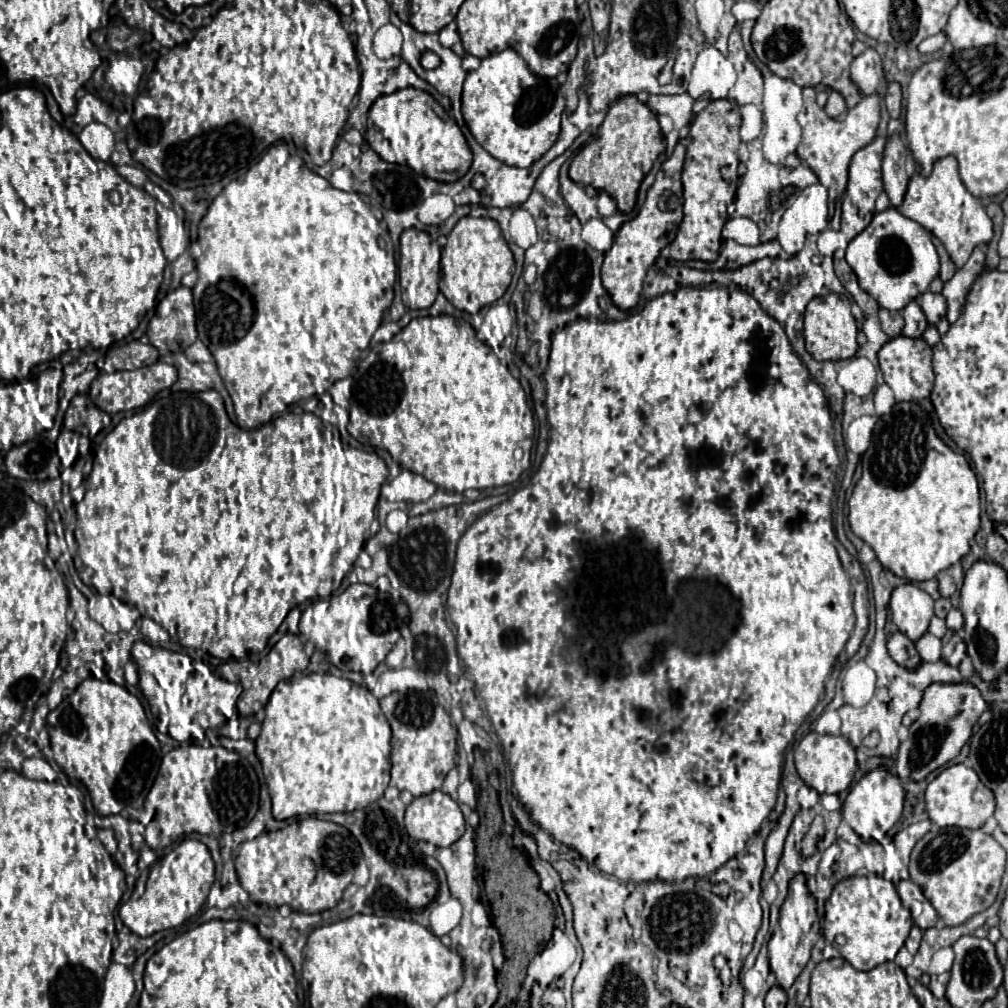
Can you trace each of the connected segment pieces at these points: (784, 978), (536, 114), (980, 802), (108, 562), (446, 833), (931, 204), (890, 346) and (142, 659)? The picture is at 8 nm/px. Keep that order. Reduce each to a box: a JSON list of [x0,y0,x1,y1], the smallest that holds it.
[[768,876,820,990],[462,48,564,168],[926,764,994,828],[73,390,388,660],[406,790,464,848],[898,156,994,268],[878,336,934,402],[132,640,242,742]]

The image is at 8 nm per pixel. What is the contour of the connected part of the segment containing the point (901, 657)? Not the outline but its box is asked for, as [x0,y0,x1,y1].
[888,632,922,670]

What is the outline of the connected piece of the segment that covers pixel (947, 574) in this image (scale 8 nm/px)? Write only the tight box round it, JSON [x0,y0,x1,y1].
[938,564,964,598]

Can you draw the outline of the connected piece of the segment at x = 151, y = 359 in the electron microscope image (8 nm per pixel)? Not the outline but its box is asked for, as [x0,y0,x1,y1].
[108,340,158,370]

